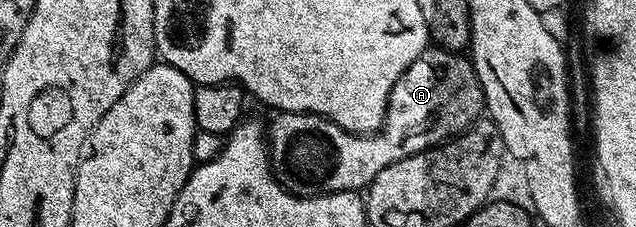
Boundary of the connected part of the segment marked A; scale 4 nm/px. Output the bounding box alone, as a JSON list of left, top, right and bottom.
[266,47,485,196]

